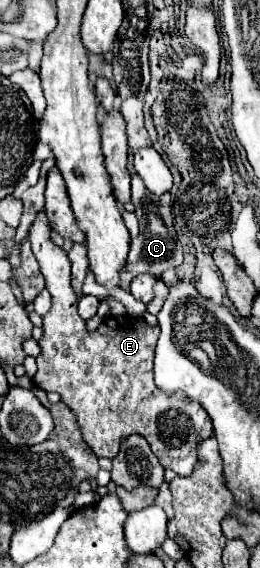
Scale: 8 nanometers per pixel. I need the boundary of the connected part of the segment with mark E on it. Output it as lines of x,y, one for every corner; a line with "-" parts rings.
45,210
37,212
33,224
29,226
29,242
31,250
41,266
41,272
45,276
47,290
51,292
53,306
43,316
43,338
39,342
41,354
37,356
37,374
33,376
33,382
45,390
45,392
57,392
61,400
75,412
83,440
87,446
97,454
97,458
115,458
119,452
121,440
125,440
131,434
143,436
153,454
159,458
163,468
171,468
179,476
187,476
193,470
195,458
197,458
197,446
199,442
213,436
211,418
203,410
203,406
189,396
167,396
163,390
159,390
153,382
153,354
155,344
159,336
159,326
149,326
141,318
133,316
109,316
101,322
101,328
97,332
89,332
85,328
85,320
77,312
77,296
71,288
71,262
67,262
67,252
51,242
49,236
49,220

